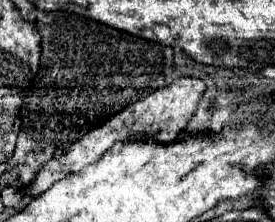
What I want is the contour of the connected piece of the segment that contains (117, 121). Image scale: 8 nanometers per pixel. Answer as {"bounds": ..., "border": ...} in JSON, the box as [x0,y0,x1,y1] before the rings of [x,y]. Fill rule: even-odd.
{"bounds":[26,78,206,196],"border":[[[180,78],[176,80],[172,86],[168,88],[162,88],[162,90],[156,90],[152,92],[150,96],[146,96],[144,100],[140,102],[134,102],[130,106],[126,106],[124,110],[120,110],[118,114],[114,114],[112,118],[108,118],[104,124],[92,128],[90,132],[86,132],[78,142],[74,142],[70,148],[64,150],[64,156],[62,158],[50,158],[46,160],[42,166],[40,166],[40,172],[36,174],[34,182],[30,186],[26,186],[26,194],[28,196],[38,196],[42,194],[44,190],[48,190],[54,182],[74,174],[74,172],[80,172],[84,166],[88,164],[94,164],[96,160],[102,158],[102,154],[106,150],[110,150],[116,142],[120,140],[128,140],[128,138],[140,138],[140,134],[144,134],[144,138],[152,138],[154,142],[162,142],[162,144],[168,144],[168,142],[174,142],[176,136],[184,130],[184,124],[186,120],[194,114],[202,94],[204,94],[206,86],[202,80],[198,78]]]}

